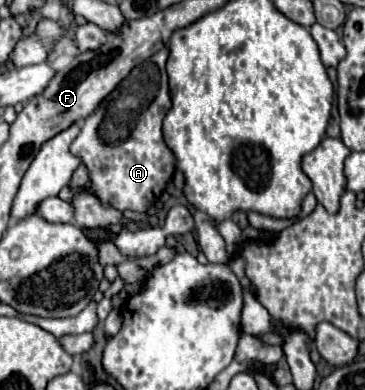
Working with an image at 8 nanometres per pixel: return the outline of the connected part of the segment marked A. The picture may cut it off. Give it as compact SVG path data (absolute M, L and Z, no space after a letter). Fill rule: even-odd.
M162 48L150 60L136 66L128 78L84 120L72 152L82 158L90 170L92 192L118 210L146 214L156 198L164 192L176 172L176 158L162 134L162 120L172 108L168 76L168 48Z

